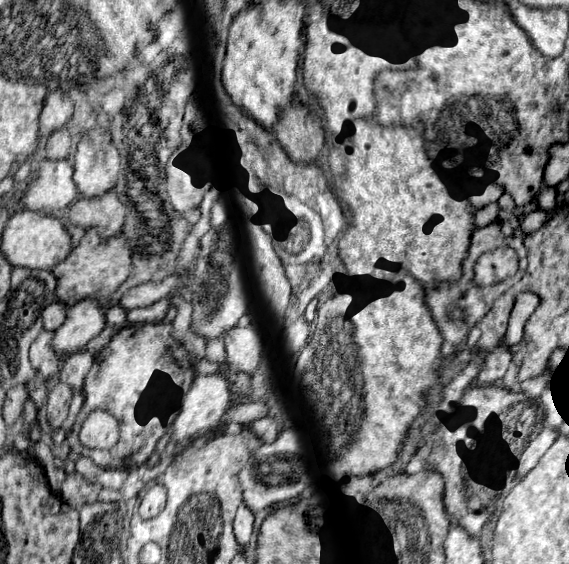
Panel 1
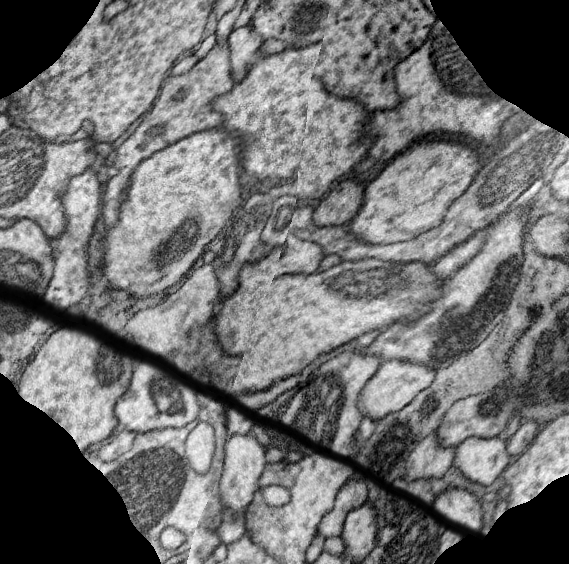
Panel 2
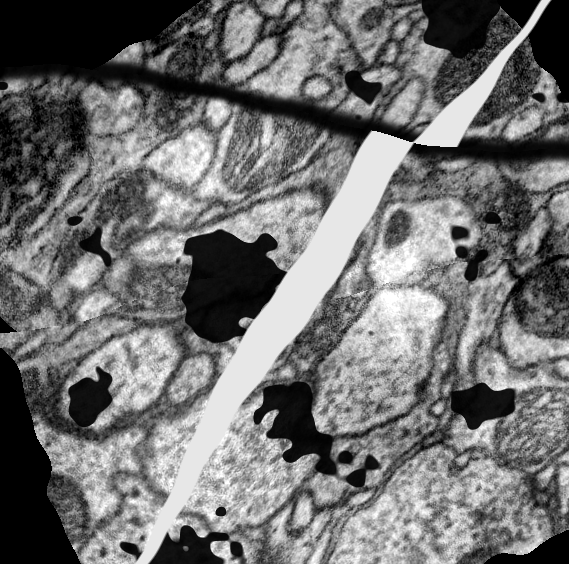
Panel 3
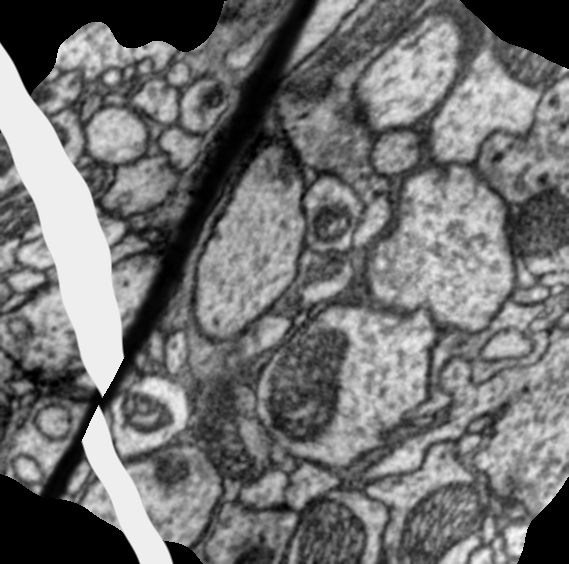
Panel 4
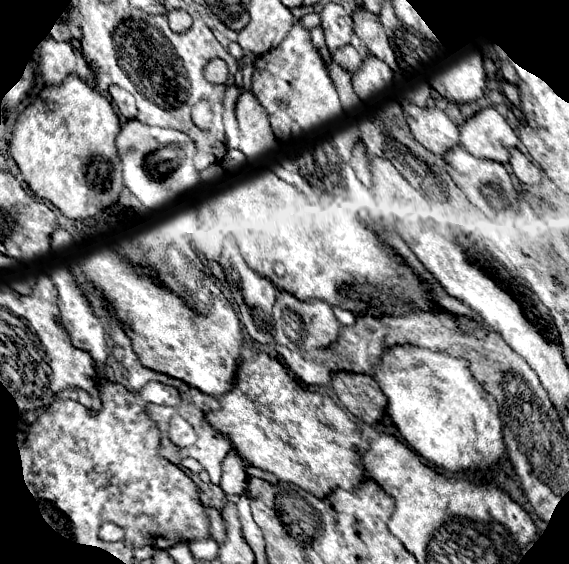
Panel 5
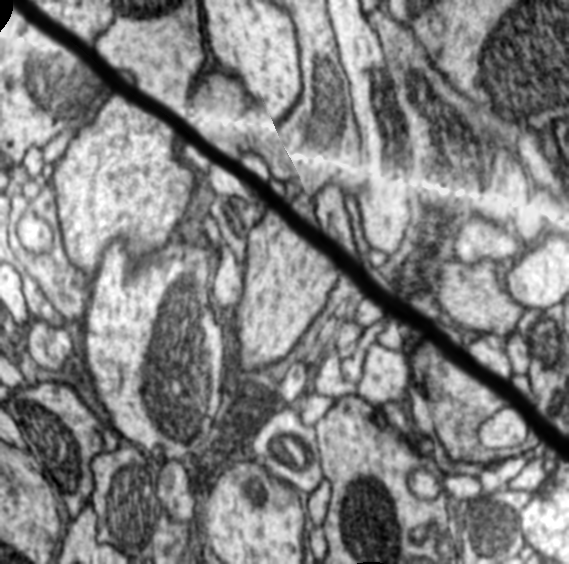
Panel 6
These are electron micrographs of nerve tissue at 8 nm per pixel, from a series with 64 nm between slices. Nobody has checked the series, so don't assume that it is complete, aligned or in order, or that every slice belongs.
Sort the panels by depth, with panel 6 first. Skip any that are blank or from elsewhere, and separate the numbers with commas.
6, 1, 4, 5, 2, 3

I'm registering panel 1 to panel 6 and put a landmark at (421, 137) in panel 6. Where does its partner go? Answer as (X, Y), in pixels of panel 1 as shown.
(178, 98)

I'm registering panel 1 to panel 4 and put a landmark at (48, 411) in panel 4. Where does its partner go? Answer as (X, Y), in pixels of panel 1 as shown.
(149, 490)

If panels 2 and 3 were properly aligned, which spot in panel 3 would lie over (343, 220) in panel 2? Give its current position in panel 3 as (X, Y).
(179, 365)

